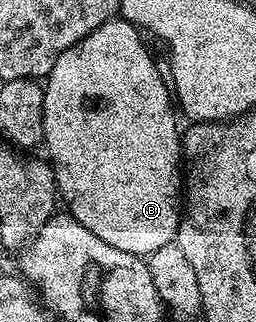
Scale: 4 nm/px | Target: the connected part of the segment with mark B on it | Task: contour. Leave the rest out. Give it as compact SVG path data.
M116 17L57 57L43 89L42 146L47 147L45 155L55 171L58 194L67 202L71 218L85 225L89 233L97 233L105 245L149 257L161 245L175 242L185 179L181 174L181 127L175 124L173 95L139 31L136 24Z

